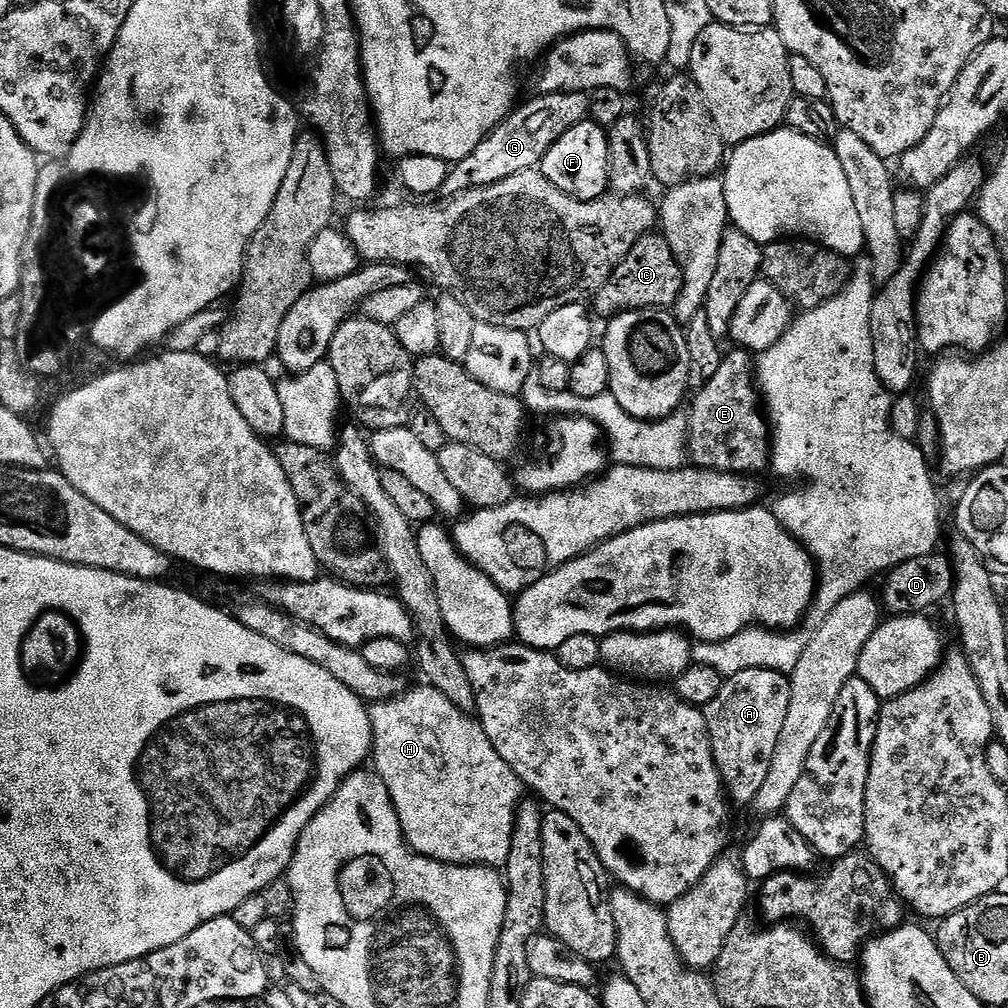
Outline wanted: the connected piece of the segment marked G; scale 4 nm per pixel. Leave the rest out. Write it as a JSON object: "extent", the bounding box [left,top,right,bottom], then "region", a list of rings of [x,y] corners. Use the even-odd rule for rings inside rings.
{"extent":[439,92,589,201],"region":[[[546,92],[537,97],[537,100],[532,100],[529,104],[521,103],[494,131],[482,138],[482,142],[478,142],[478,146],[474,146],[474,150],[470,150],[466,158],[455,161],[449,167],[446,182],[442,182],[439,191],[445,201],[453,200],[455,196],[461,196],[475,188],[502,182],[502,178],[510,178],[510,174],[522,174],[522,170],[531,168],[539,169],[550,146],[554,146],[554,142],[558,142],[558,138],[562,138],[566,130],[589,119],[589,93]]]}

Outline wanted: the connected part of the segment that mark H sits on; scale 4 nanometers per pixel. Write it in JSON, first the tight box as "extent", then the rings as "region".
{"extent":[368,686,522,869],"region":[[[421,686],[394,700],[377,700],[368,709],[372,727],[372,755],[376,775],[382,778],[392,799],[398,822],[409,848],[419,856],[429,856],[444,864],[478,864],[503,869],[510,858],[516,806],[522,799],[520,779],[502,762],[498,750],[486,738],[479,719],[458,710],[438,690]]]}

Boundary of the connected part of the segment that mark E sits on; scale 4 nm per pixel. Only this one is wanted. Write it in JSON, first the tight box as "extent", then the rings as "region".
{"extent":[685,310,770,477],"region":[[[704,310],[699,311],[686,326],[685,336],[692,364],[688,384],[691,389],[700,388],[700,393],[692,400],[692,409],[686,412],[687,459],[697,468],[705,468],[711,472],[732,472],[736,476],[751,477],[756,474],[752,472],[767,469],[770,464],[770,424],[762,411],[762,397],[758,391],[753,353],[747,348],[733,347],[732,353],[722,361],[720,342],[712,335]]]}

